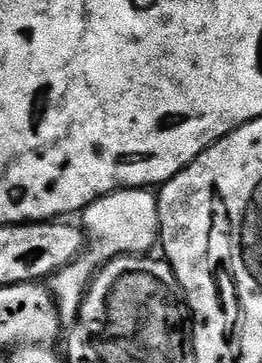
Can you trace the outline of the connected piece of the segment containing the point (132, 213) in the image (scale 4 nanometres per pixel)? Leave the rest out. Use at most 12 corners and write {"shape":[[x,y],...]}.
{"shape":[[151,188],[118,189],[83,209],[86,248],[50,278],[61,322],[115,257],[157,248]]}

